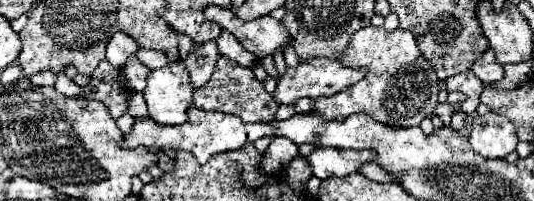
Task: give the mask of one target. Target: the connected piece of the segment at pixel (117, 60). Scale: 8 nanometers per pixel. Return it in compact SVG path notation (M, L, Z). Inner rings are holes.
M115 33L107 45L107 61L115 67L123 67L127 57L131 57L137 49L139 45L133 39L129 39L129 35Z

